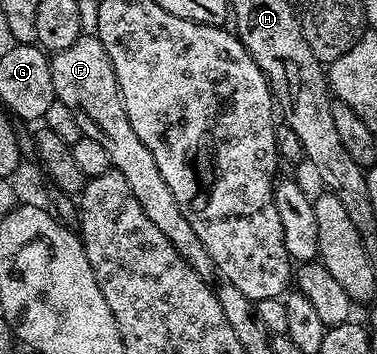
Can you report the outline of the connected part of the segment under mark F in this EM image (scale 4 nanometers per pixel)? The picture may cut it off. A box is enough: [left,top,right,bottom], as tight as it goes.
[51,34,216,277]

